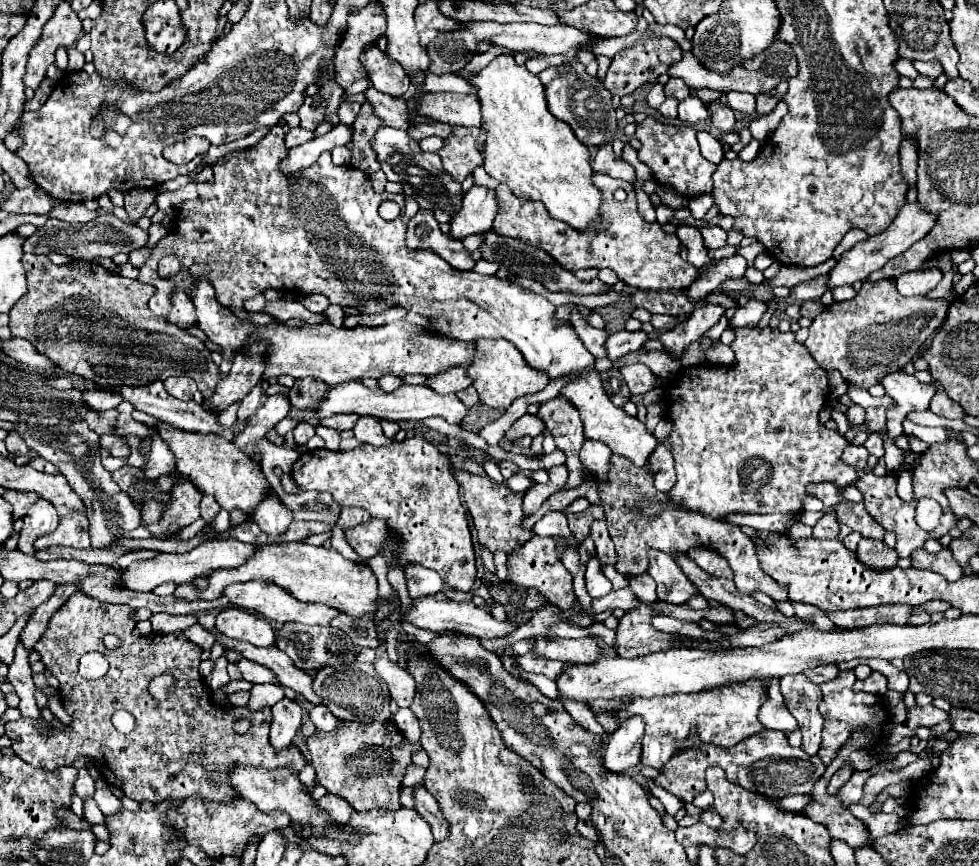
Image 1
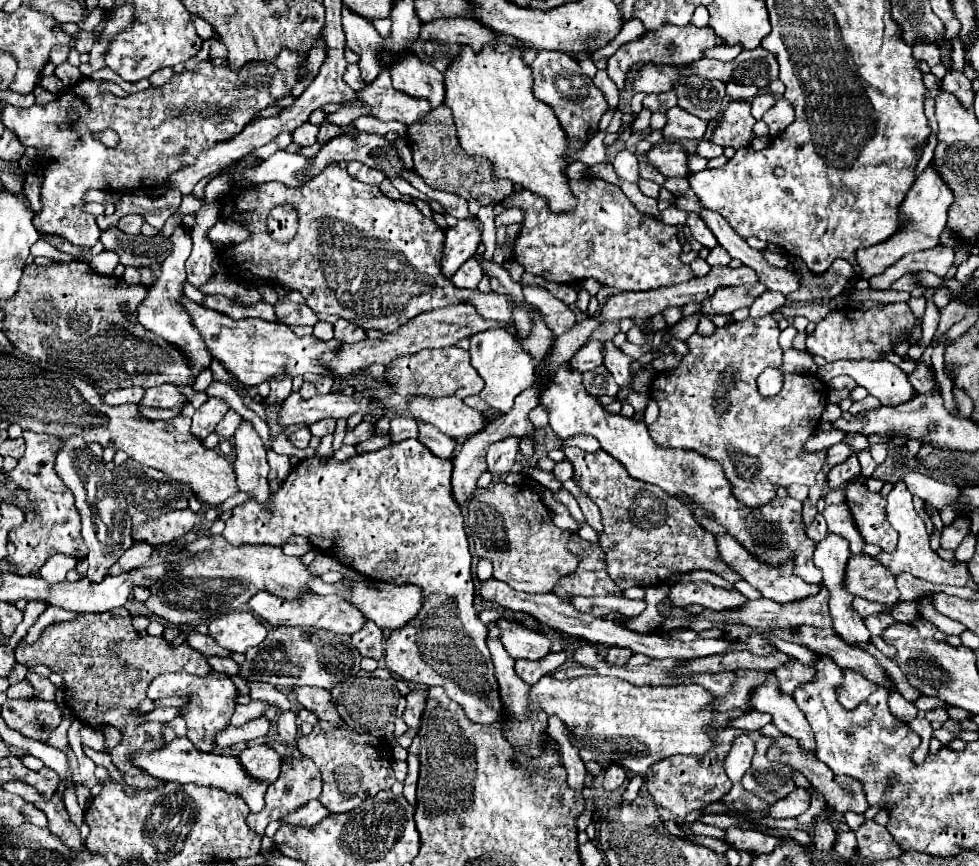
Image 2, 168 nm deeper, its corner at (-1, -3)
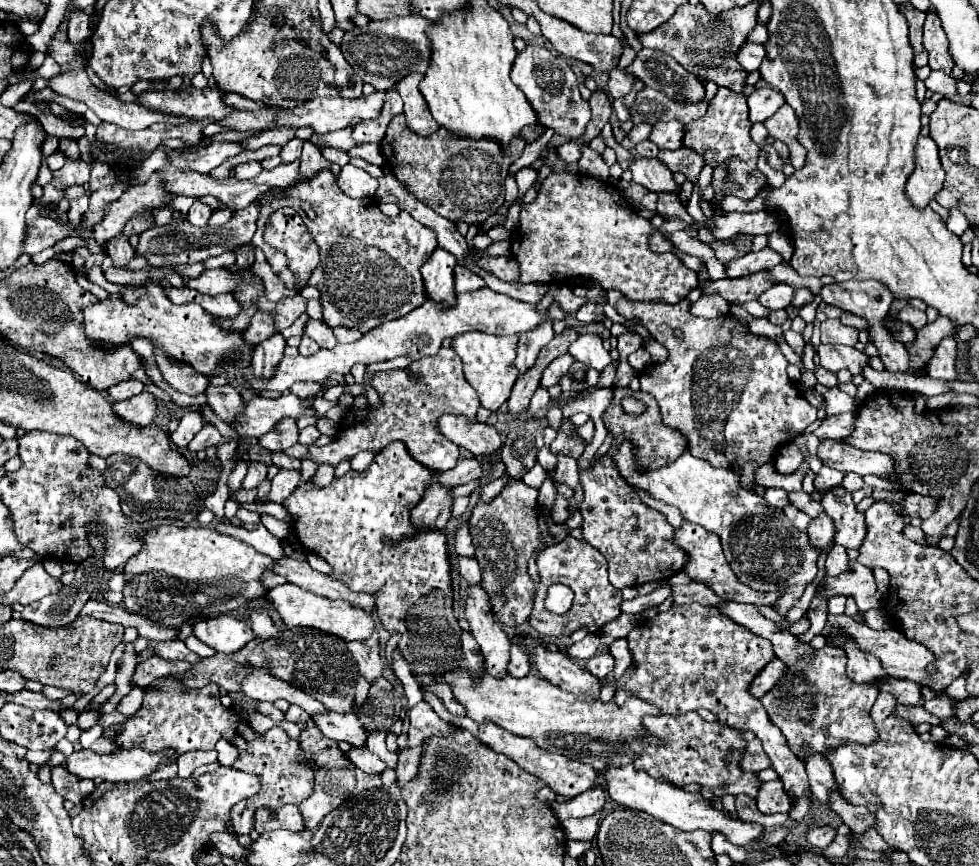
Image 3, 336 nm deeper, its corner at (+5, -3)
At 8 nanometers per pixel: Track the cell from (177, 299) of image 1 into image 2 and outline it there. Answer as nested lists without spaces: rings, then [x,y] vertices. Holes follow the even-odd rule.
[[[176,227],[174,235],[170,239],[172,239],[172,251],[170,251],[168,259],[164,259],[164,263],[162,263],[162,275],[150,287],[150,295],[138,305],[138,321],[148,331],[152,331],[158,337],[162,337],[162,339],[170,341],[172,345],[180,347],[184,351],[184,355],[192,363],[192,375],[198,375],[204,367],[210,365],[212,355],[208,355],[208,349],[204,347],[204,339],[200,339],[200,331],[196,331],[196,327],[192,327],[192,321],[188,319],[188,311],[184,311],[184,305],[180,301],[184,297],[184,283],[186,283],[184,263],[186,263],[186,259],[190,255],[190,249],[192,249],[190,229]]]

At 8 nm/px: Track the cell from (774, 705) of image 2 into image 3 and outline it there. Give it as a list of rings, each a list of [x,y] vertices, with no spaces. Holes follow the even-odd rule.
[[[808,755],[806,757],[806,773],[810,779],[810,789],[818,803],[828,805],[830,791],[836,791],[834,773],[828,759],[822,759],[820,755]]]

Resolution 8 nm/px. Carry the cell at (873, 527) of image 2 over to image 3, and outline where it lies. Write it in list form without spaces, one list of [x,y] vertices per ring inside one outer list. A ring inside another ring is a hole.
[[[830,489],[822,495],[822,507],[834,521],[834,543],[858,549],[866,537],[866,521],[864,515],[856,511],[856,505],[852,503],[852,495],[842,489]]]

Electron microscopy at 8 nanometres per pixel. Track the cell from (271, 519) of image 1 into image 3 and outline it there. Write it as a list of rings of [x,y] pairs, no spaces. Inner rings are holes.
[[[208,385],[206,395],[208,395],[208,405],[212,407],[212,411],[226,423],[232,423],[236,413],[242,411],[244,401],[232,385],[222,385],[222,387]]]

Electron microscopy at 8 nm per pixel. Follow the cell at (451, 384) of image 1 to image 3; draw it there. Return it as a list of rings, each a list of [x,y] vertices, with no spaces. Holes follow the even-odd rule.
[[[442,347],[434,357],[424,357],[420,361],[414,361],[410,369],[418,371],[422,379],[420,381],[410,379],[402,369],[374,373],[374,377],[370,379],[370,385],[380,395],[382,407],[378,409],[352,407],[344,415],[344,419],[338,423],[338,433],[332,439],[332,443],[328,443],[326,447],[308,449],[306,457],[302,459],[312,459],[316,465],[324,465],[324,463],[338,465],[340,461],[350,459],[360,451],[378,453],[388,443],[402,441],[408,453],[412,455],[412,459],[416,459],[430,471],[440,473],[440,471],[452,469],[458,461],[460,449],[456,443],[452,443],[438,431],[438,417],[446,413],[456,413],[456,415],[466,415],[470,423],[476,423],[478,421],[476,411],[480,407],[478,393],[470,387],[470,383],[466,383],[462,375],[462,361],[458,359],[456,351],[450,347]]]

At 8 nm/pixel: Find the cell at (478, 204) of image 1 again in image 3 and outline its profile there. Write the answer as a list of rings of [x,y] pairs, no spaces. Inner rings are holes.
[[[436,247],[430,259],[420,267],[426,297],[442,305],[442,309],[454,307],[456,303],[454,267],[456,267],[456,257],[440,247]]]

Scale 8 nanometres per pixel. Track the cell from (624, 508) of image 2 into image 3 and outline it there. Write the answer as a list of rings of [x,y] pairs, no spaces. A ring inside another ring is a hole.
[[[604,457],[602,461],[596,461],[592,469],[582,471],[580,483],[584,485],[584,501],[580,507],[584,517],[584,539],[606,557],[610,583],[616,589],[638,587],[648,581],[666,583],[684,567],[688,557],[672,543],[674,527],[662,513],[640,501],[638,493],[620,477],[610,457]]]

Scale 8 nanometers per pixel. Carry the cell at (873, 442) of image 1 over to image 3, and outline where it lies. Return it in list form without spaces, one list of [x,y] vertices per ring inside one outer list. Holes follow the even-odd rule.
[[[848,473],[848,475],[844,477],[844,481],[842,481],[842,487],[846,487],[846,491],[850,491],[850,493],[862,489],[862,485],[864,485],[862,477],[858,477],[858,475],[854,475],[854,473]]]

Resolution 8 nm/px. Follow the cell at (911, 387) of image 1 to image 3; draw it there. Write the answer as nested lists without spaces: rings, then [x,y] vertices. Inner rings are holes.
[[[820,343],[814,351],[820,357],[820,365],[834,373],[838,373],[840,369],[850,369],[852,375],[858,375],[862,373],[862,365],[868,361],[864,353],[860,353],[854,347],[846,347],[846,345]]]

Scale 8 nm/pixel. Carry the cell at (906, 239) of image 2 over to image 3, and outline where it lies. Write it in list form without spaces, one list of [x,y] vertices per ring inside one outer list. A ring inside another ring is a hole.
[[[918,137],[914,165],[914,173],[906,183],[906,195],[916,207],[928,207],[944,183],[944,169],[940,165],[938,147],[930,137]]]

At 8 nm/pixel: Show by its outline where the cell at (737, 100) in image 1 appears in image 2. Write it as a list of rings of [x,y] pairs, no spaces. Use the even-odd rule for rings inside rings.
[[[762,93],[762,95],[756,95],[754,97],[754,101],[752,101],[752,115],[754,115],[754,119],[762,119],[762,115],[764,115],[764,111],[770,107],[770,105],[774,105],[774,95],[770,95],[770,93]]]

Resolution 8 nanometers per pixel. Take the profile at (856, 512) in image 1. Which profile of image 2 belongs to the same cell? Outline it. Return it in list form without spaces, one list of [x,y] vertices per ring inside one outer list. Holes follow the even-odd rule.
[[[828,505],[824,509],[824,519],[828,523],[828,529],[836,535],[842,535],[850,541],[852,553],[860,553],[864,549],[864,539],[860,539],[860,531],[856,531],[856,523],[852,523],[852,513],[848,511],[848,505]]]

